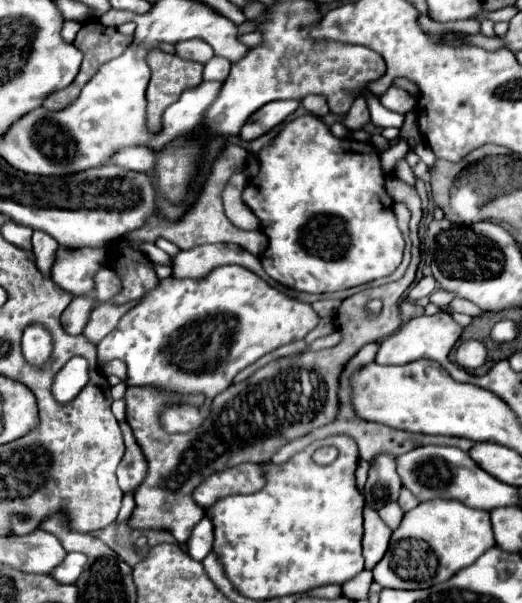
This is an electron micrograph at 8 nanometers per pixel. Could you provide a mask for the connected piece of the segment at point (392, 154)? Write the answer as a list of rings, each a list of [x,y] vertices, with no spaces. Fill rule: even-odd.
[[[400,136],[398,142],[396,142],[392,148],[388,148],[386,152],[380,154],[380,160],[382,160],[382,168],[384,168],[384,172],[390,174],[394,162],[400,160],[400,158],[404,158],[406,152],[408,152],[408,140],[404,140],[404,136]]]

